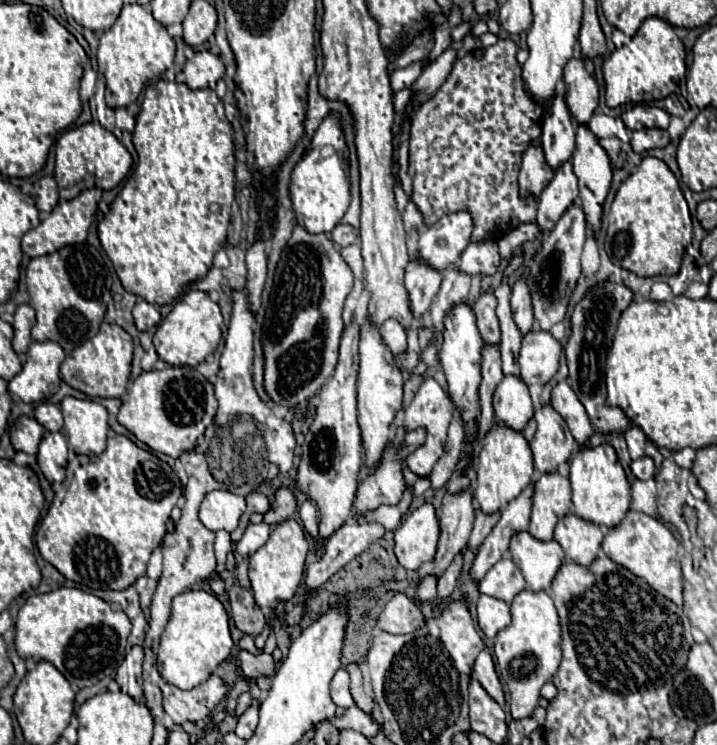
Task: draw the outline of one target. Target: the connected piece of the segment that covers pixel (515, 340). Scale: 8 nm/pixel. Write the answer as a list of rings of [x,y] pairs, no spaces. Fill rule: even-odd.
[[[505,282],[495,288],[495,296],[499,300],[497,304],[497,316],[501,322],[501,360],[503,360],[503,374],[505,376],[519,376],[519,346],[521,346],[521,334],[513,322],[511,314],[510,296],[511,288]]]

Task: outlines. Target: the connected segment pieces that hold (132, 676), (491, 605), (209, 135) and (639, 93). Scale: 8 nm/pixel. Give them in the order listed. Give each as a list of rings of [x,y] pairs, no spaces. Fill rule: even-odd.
[[[134,646],[124,660],[119,664],[115,680],[121,690],[125,690],[131,698],[141,700],[143,698],[142,664],[144,651],[142,646]]]
[[[483,594],[477,602],[477,620],[485,636],[495,638],[497,632],[511,624],[511,606],[503,600]]]
[[[159,80],[145,90],[133,130],[133,144],[139,154],[139,164],[97,230],[101,246],[113,262],[123,288],[151,304],[163,306],[179,298],[187,284],[205,278],[215,252],[225,246],[231,204],[235,200],[233,128],[225,118],[223,102],[213,90],[191,90],[187,84]],[[215,204],[219,210],[213,210]]]
[[[647,18],[627,46],[617,48],[603,62],[605,100],[609,108],[623,104],[649,104],[667,98],[685,78],[685,48],[677,38],[675,28],[661,18]]]

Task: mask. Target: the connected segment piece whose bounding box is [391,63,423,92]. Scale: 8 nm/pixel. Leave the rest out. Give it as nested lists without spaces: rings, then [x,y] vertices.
[[[420,63],[420,67],[416,67],[416,72],[409,72],[409,70],[413,70],[413,68],[407,68],[407,70],[401,70],[401,68],[397,68],[397,70],[393,70],[391,72],[391,86],[393,86],[393,90],[397,92],[397,90],[401,90],[401,88],[409,88],[422,71],[422,64]]]

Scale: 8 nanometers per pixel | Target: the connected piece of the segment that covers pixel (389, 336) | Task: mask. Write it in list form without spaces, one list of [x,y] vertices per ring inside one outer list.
[[[393,318],[385,320],[381,326],[381,334],[393,354],[403,354],[407,350],[407,334],[405,334],[405,328],[397,320]]]

